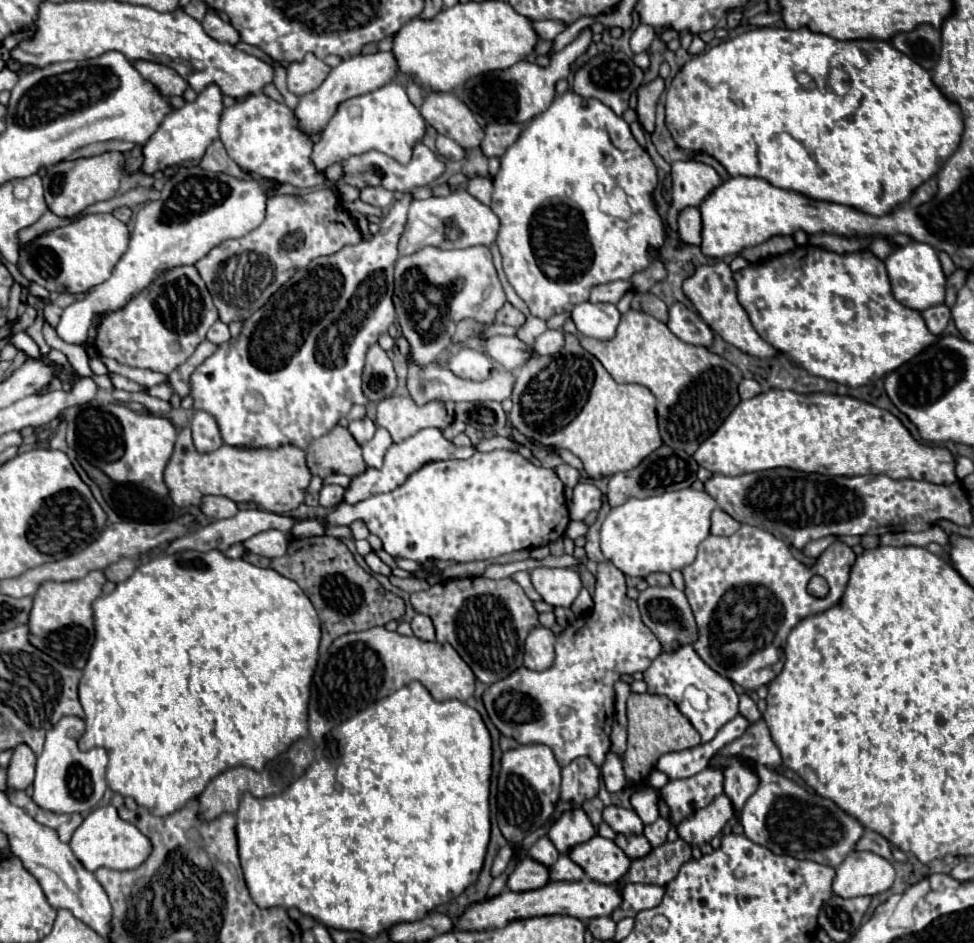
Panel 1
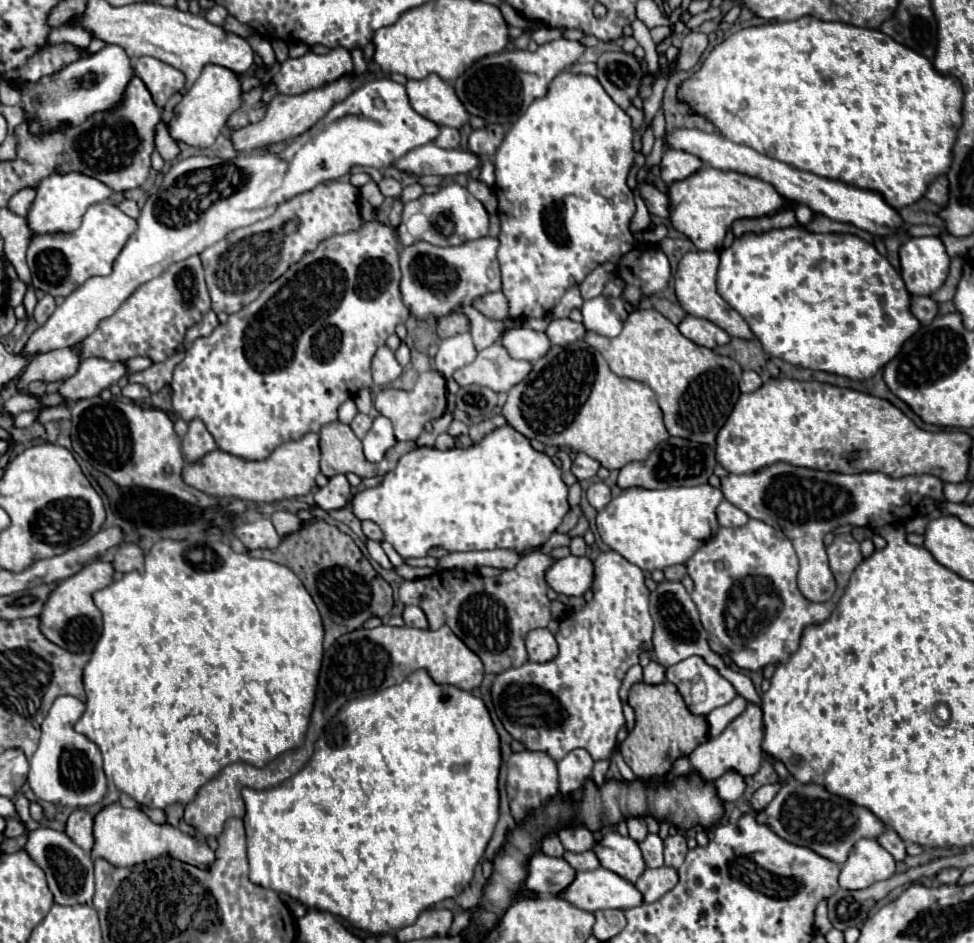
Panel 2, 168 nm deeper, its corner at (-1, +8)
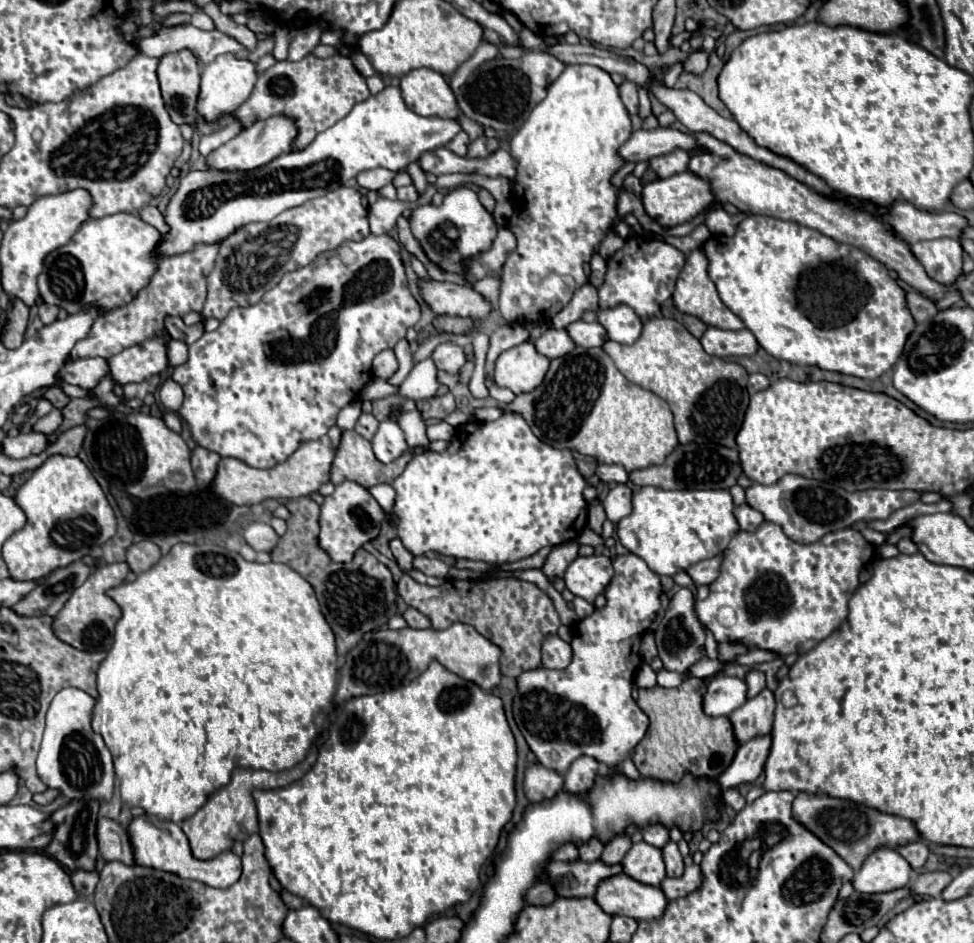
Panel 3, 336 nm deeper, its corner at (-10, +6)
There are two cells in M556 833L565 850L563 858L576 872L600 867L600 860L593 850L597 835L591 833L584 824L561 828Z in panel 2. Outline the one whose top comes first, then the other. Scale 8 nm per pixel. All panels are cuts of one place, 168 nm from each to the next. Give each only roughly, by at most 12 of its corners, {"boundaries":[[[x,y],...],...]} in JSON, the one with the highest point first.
{"boundaries":[[[584,824],[556,831],[565,851],[593,850],[597,835]],[[594,850],[565,851],[563,858],[576,872],[600,867]]]}

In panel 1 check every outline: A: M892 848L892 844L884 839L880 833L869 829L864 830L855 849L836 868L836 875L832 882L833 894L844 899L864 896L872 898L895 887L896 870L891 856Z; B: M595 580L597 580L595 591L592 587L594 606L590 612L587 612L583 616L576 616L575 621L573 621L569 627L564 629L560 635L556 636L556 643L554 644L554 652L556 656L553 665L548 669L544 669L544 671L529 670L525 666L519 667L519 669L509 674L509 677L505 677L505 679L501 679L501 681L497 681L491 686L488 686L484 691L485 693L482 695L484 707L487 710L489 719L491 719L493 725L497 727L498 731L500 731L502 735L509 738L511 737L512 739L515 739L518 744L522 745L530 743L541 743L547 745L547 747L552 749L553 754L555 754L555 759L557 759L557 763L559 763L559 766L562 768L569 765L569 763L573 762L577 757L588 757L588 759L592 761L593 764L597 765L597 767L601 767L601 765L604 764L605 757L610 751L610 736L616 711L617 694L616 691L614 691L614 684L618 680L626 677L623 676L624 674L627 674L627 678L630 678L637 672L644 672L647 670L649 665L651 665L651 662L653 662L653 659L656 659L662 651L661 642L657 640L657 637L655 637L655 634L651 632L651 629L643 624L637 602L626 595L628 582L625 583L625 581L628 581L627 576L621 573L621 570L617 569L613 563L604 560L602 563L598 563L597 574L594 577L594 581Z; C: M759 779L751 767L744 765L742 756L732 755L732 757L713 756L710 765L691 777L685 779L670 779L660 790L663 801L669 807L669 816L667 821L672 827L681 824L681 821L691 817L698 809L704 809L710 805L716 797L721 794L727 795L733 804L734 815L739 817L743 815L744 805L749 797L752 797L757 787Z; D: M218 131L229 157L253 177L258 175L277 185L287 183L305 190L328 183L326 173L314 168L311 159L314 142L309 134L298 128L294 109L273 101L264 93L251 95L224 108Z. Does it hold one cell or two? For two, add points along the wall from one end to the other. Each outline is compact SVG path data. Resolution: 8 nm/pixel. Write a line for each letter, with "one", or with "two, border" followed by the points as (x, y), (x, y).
A: two, border (853, 850), (868, 850), (892, 860)
B: one
C: two, border (710, 765), (713, 764), (721, 770), (724, 793)
D: one

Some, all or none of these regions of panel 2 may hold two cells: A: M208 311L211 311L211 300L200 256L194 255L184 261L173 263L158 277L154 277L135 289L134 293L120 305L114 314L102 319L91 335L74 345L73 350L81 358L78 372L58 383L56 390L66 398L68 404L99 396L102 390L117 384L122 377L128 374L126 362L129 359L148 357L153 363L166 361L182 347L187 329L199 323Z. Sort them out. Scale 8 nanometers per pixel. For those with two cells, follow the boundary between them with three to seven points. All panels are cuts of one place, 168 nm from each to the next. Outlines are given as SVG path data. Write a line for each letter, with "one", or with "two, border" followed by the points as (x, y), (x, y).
A: two, border (81, 360), (90, 356), (96, 356), (102, 359), (122, 360), (125, 362)

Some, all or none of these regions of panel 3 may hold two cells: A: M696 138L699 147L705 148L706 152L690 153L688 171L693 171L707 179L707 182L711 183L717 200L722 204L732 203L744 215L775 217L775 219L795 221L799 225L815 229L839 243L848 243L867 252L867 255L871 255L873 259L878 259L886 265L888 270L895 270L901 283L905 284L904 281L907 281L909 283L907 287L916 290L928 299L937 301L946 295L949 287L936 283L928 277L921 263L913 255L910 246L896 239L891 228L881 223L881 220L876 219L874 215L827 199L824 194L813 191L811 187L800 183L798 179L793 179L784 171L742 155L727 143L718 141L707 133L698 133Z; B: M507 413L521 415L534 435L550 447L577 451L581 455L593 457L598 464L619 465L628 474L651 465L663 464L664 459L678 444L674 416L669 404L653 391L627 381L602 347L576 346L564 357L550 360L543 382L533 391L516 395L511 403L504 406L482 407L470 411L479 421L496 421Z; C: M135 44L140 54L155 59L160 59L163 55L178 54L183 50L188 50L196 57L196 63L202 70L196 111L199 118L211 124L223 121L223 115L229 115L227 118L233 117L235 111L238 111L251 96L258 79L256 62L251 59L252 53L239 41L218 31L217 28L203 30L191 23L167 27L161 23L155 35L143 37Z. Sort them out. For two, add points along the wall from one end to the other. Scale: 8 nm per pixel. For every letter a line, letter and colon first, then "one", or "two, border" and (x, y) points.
A: one
B: one
C: two, border (250, 59), (240, 59), (231, 53), (223, 53), (219, 54), (201, 69)

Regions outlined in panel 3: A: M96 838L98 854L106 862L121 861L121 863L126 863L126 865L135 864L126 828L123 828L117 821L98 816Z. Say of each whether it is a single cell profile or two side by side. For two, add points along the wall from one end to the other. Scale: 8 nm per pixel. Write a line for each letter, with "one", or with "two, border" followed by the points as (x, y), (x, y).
A: one

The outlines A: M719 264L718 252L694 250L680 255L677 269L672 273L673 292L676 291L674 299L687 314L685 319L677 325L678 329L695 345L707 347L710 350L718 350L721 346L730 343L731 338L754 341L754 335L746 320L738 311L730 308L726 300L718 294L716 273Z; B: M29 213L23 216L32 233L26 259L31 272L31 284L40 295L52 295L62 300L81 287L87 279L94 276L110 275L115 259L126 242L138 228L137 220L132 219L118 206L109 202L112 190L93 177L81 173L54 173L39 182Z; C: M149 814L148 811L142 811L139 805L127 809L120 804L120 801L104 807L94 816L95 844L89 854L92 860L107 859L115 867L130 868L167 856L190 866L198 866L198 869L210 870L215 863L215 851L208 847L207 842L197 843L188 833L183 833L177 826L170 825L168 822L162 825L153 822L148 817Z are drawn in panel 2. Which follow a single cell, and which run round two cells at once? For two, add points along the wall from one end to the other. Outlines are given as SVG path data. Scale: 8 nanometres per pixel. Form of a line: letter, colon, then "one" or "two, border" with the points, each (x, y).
A: two, border (687, 314), (711, 320), (730, 338)
B: two, border (107, 200), (92, 204), (71, 232), (45, 232), (32, 238)
C: one

